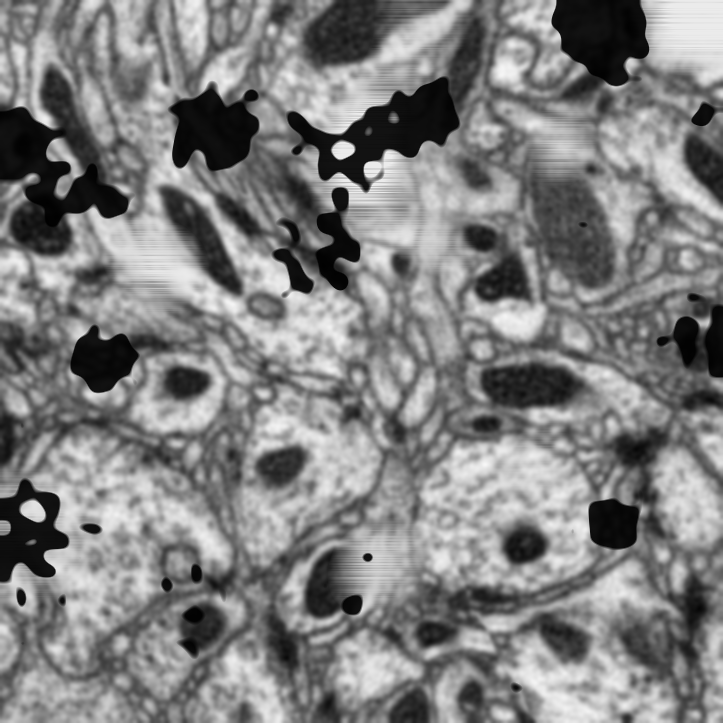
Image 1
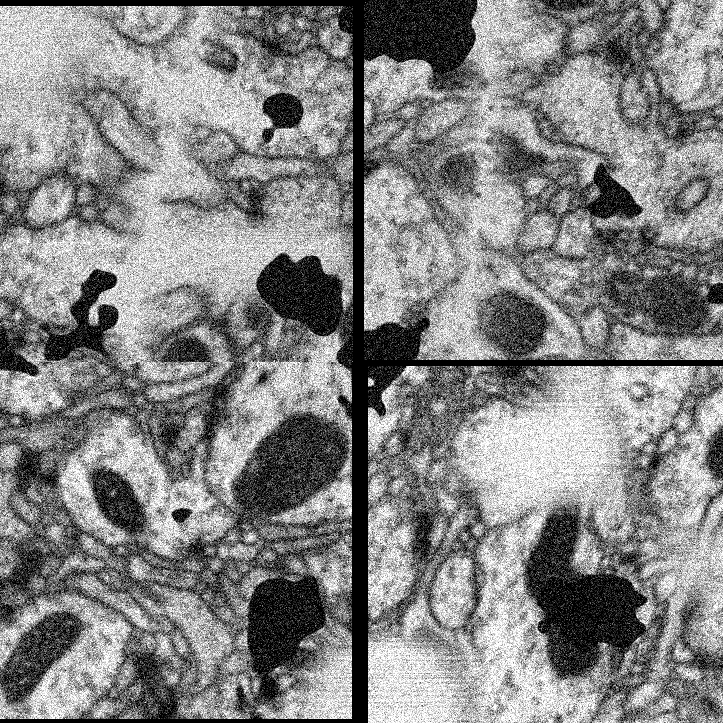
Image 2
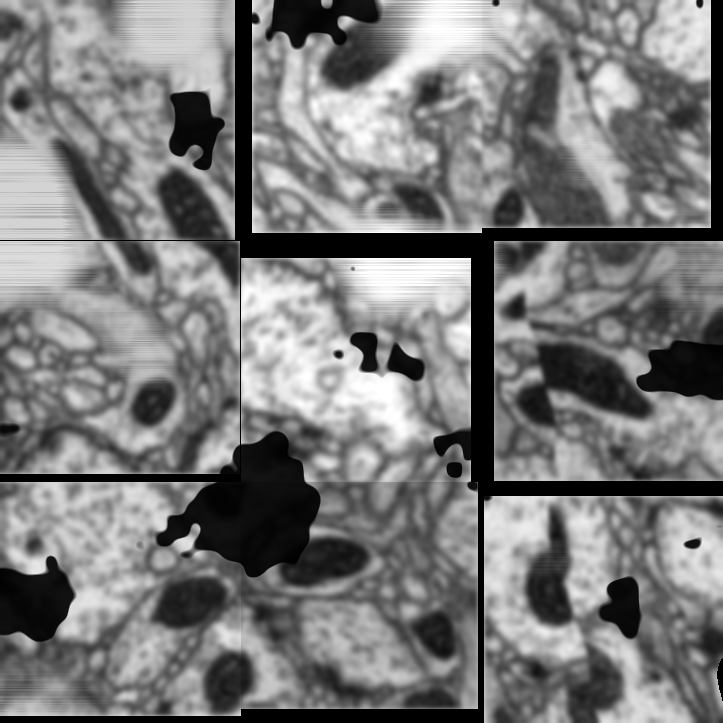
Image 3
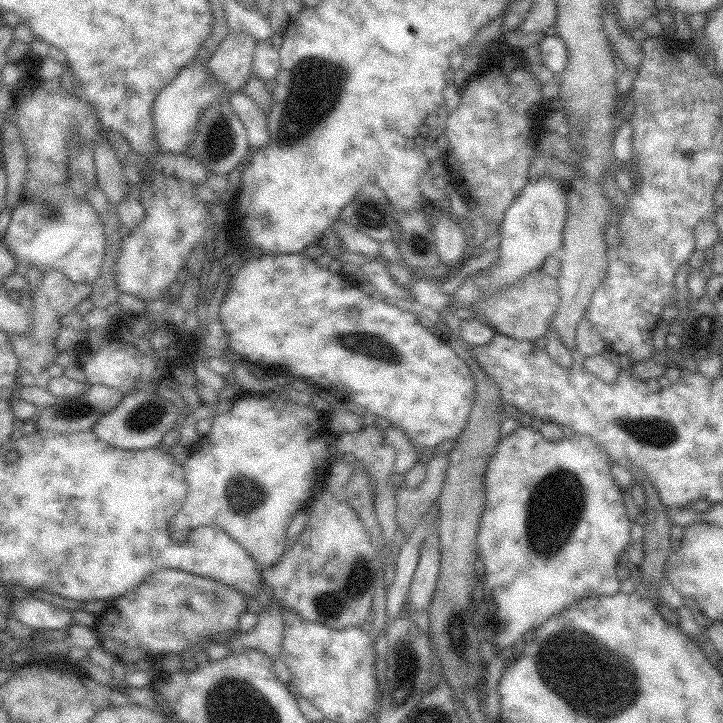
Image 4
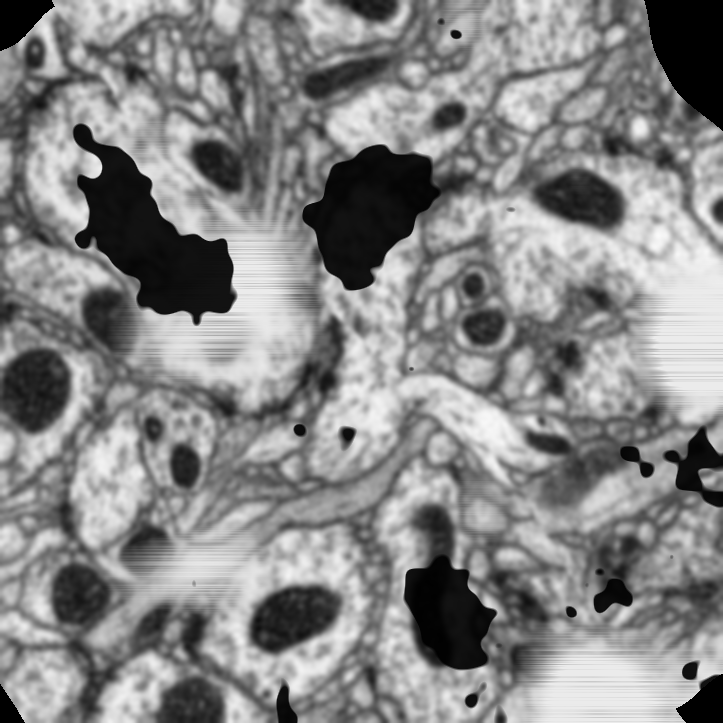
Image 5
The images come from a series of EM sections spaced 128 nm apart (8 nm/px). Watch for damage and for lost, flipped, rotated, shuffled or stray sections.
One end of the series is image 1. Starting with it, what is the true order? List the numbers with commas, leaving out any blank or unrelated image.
1, 3, 5, 4, 2

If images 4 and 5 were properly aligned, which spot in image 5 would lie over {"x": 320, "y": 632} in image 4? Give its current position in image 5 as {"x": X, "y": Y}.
{"x": 136, "y": 442}

